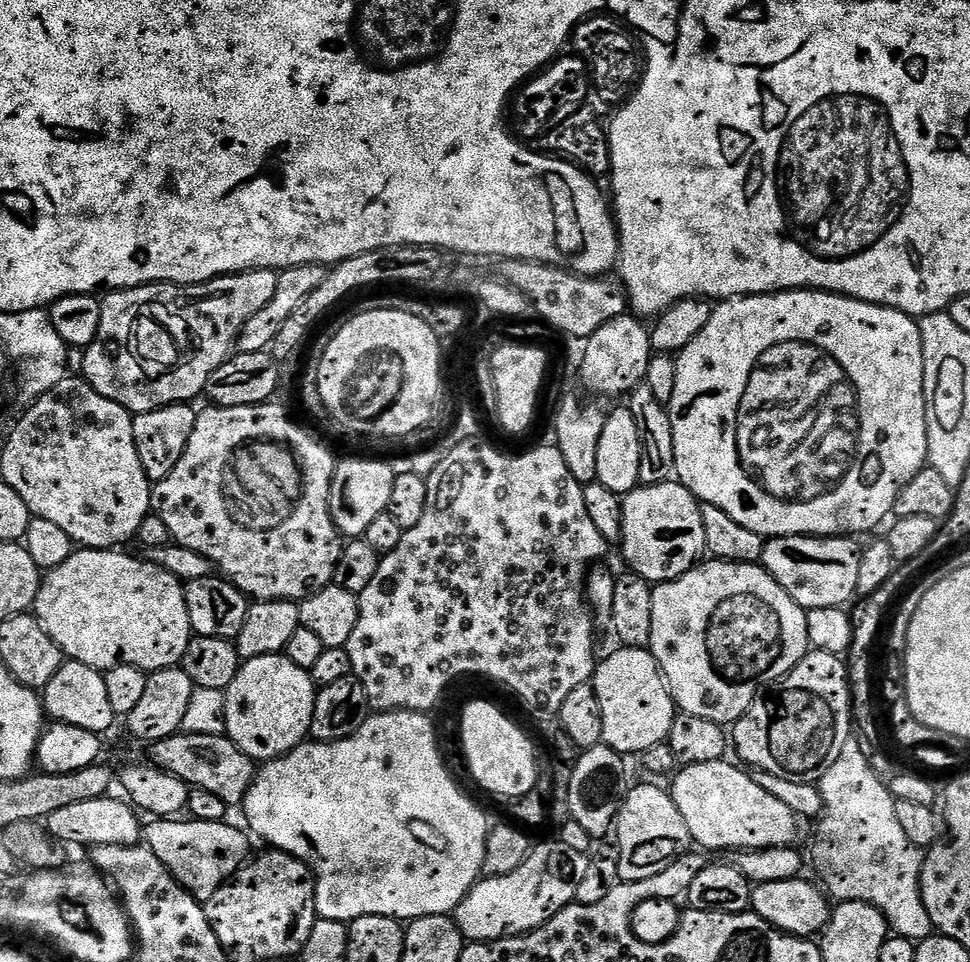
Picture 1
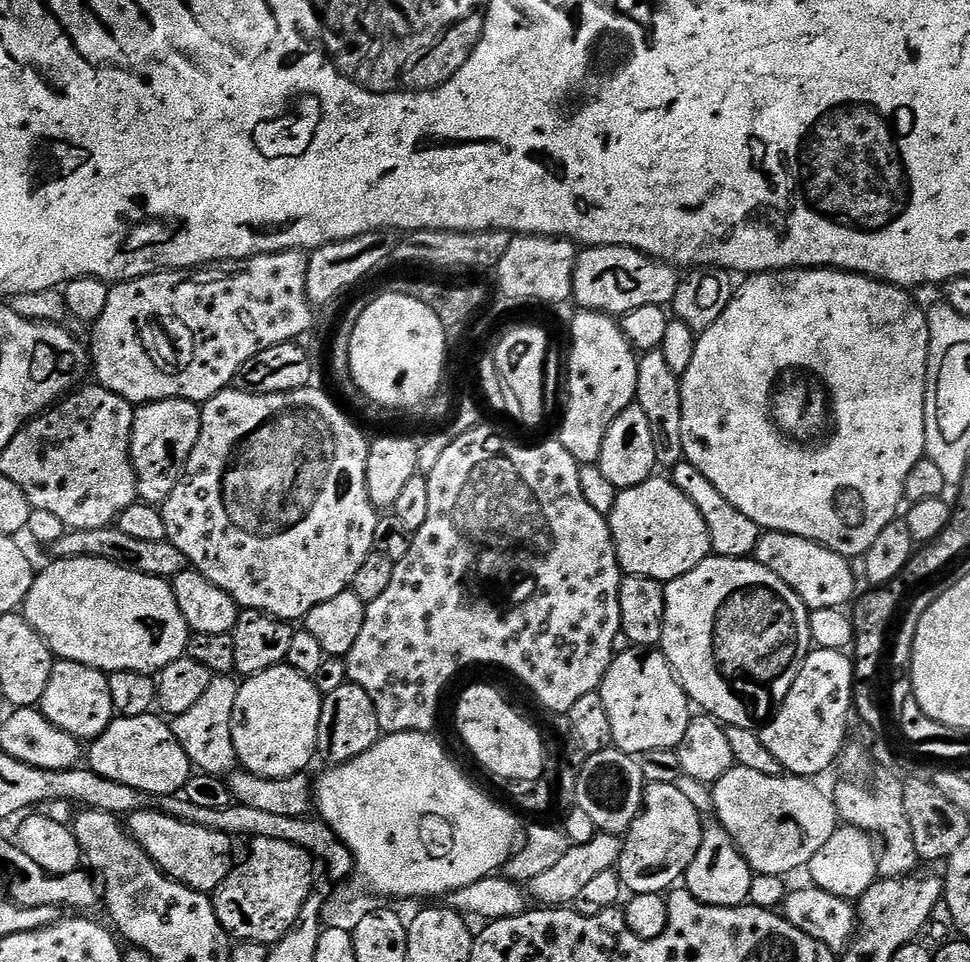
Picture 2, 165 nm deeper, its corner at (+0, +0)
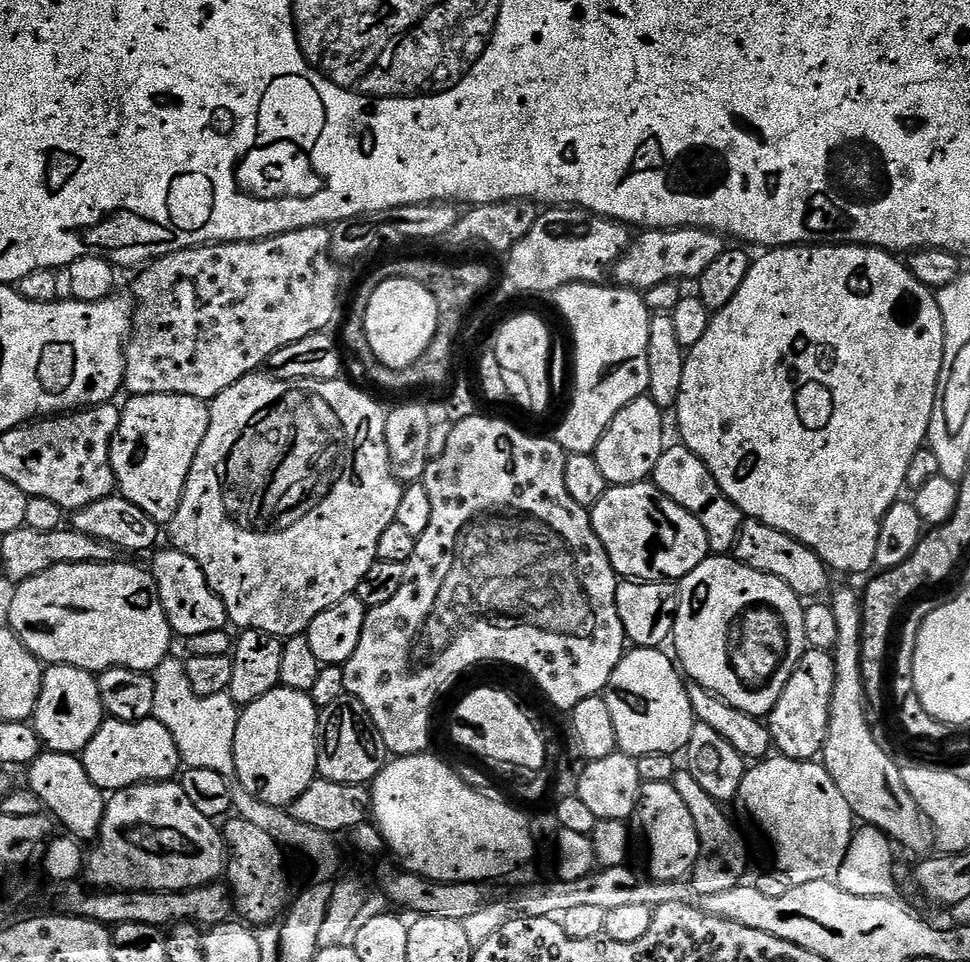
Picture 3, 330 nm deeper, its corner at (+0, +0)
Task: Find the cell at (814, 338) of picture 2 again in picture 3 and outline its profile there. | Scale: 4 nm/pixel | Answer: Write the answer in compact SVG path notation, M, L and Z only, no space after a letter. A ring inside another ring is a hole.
M797 244L795 248L773 248L760 254L760 257L753 259L748 266L748 273L742 282L742 287L738 289L738 294L722 306L722 310L714 313L710 326L706 326L706 334L698 342L698 346L687 349L684 369L682 370L682 390L676 399L674 415L676 424L680 427L679 439L685 448L689 448L714 474L714 482L722 486L726 498L738 506L745 517L750 520L757 520L774 530L782 530L782 534L792 536L799 544L804 544L810 550L814 550L820 555L821 560L828 565L829 569L840 572L864 572L876 563L876 551L878 550L878 530L886 510L901 499L905 491L906 470L910 470L910 462L914 459L914 454L918 454L920 448L925 447L928 438L928 427L932 421L932 415L938 410L938 397L942 391L940 387L940 375L942 374L942 362L944 361L944 323L942 322L942 310L936 301L936 292L931 288L922 286L918 278L908 268L903 259L897 258L893 253L883 252L880 248L867 248L861 244L821 244L813 246L811 244Z

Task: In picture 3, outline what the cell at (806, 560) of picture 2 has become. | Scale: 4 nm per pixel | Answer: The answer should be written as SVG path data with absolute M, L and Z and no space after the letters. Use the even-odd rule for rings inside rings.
M745 519L740 536L736 539L734 549L735 559L740 563L750 566L754 570L758 570L762 574L770 574L774 578L778 578L782 582L786 582L786 586L790 586L790 590L794 590L797 596L801 598L820 598L824 591L828 588L828 575L830 569L827 564L821 560L820 555L814 550L810 550L804 544L799 544L792 536L782 534L782 530L774 530L770 526L766 526L757 520Z

